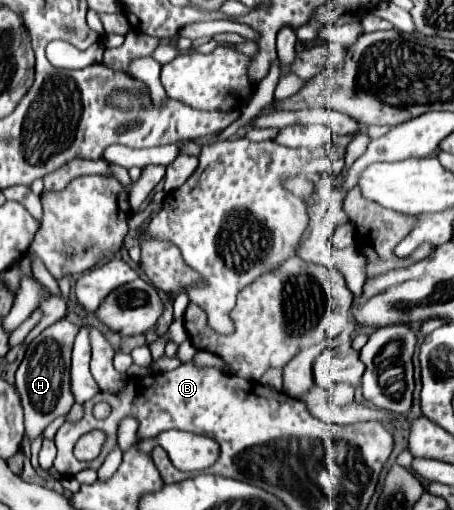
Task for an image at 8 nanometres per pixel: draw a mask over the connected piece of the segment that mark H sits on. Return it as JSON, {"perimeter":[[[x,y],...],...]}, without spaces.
{"perimeter":[[[56,322],[26,348],[26,356],[16,372],[16,390],[22,398],[26,436],[30,436],[30,440],[40,436],[54,418],[68,414],[74,404],[74,396],[70,392],[70,354],[74,336],[76,328],[72,322]]]}

